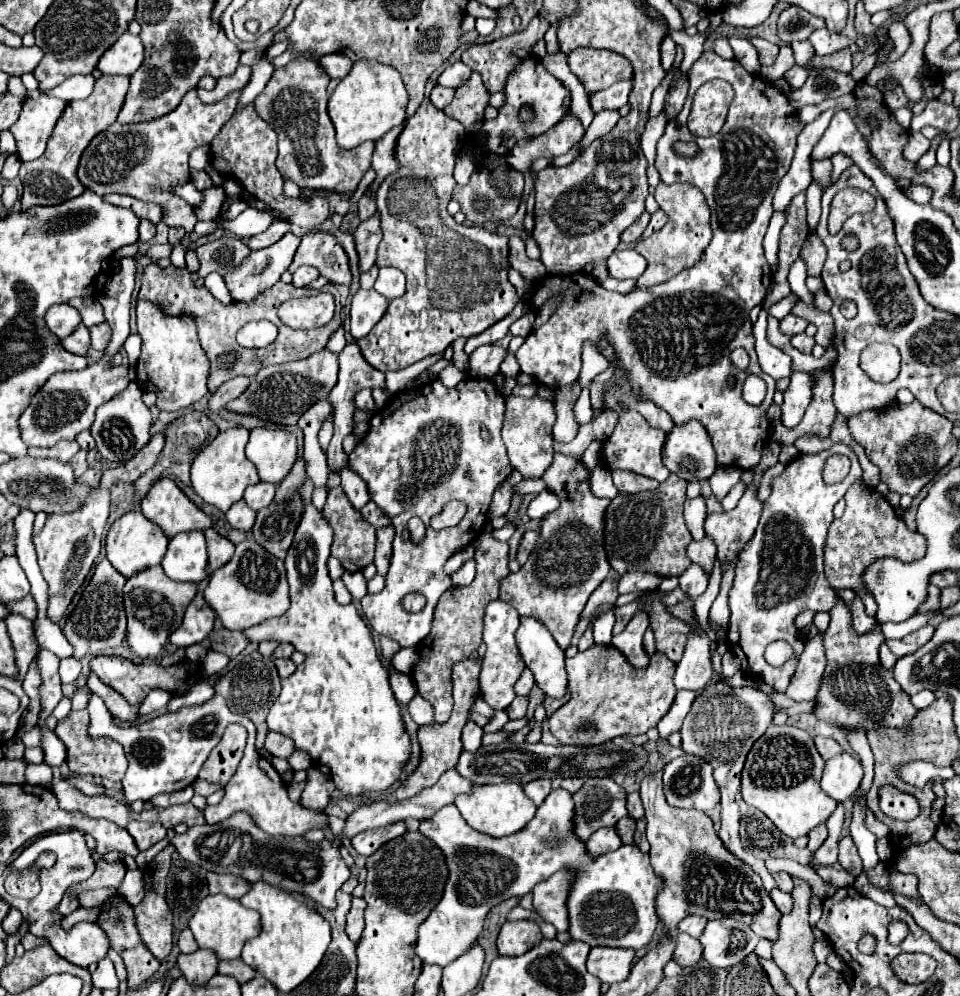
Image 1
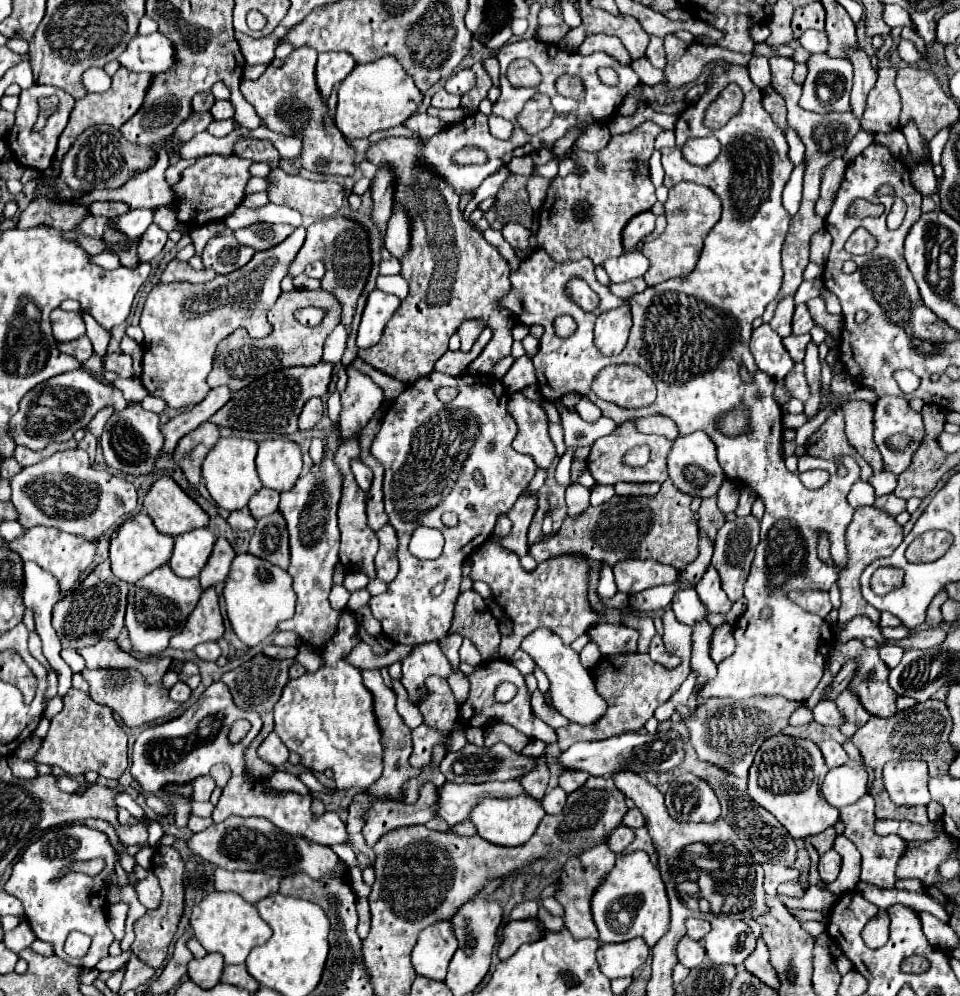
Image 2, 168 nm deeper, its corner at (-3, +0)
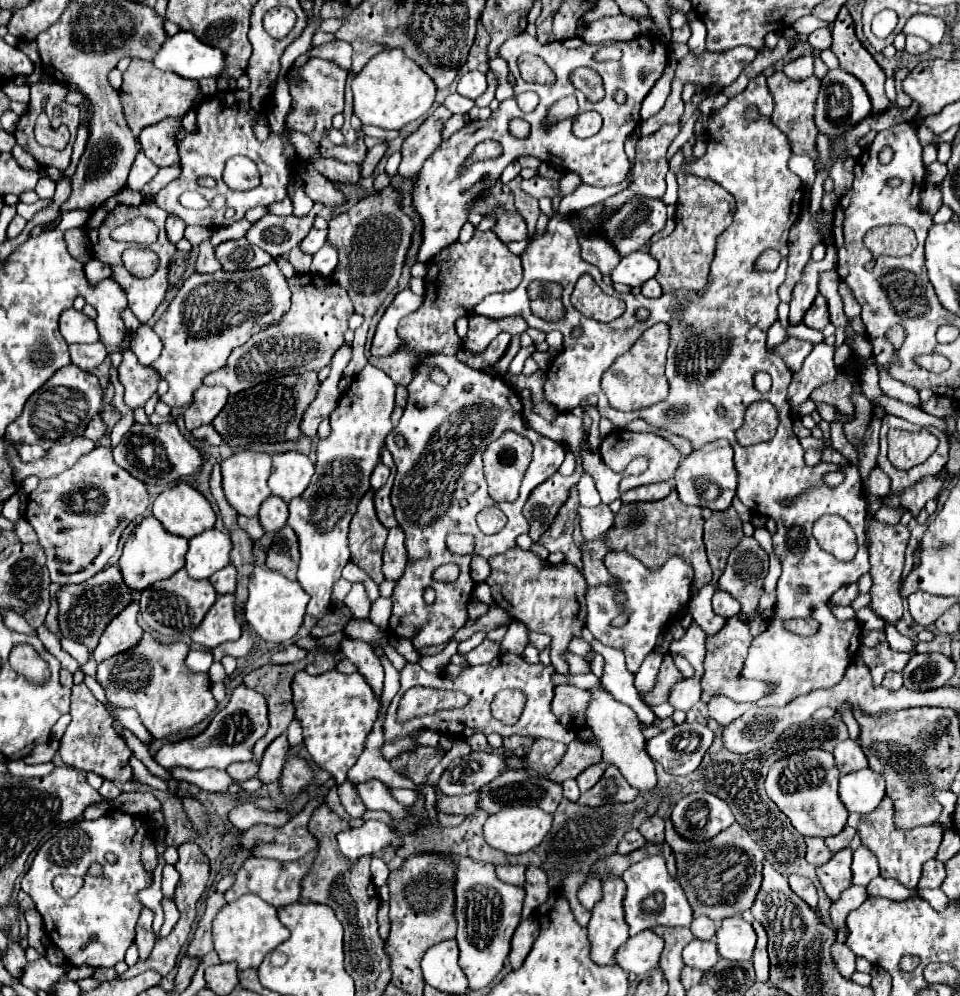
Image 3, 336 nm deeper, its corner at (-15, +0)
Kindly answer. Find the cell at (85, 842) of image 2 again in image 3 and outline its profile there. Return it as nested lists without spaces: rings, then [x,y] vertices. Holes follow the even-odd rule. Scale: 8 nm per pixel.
[[[113,810],[99,820],[79,820],[61,828],[39,848],[29,872],[21,880],[21,890],[33,898],[37,912],[43,916],[47,936],[65,952],[69,964],[109,968],[123,960],[125,950],[135,938],[135,924],[141,912],[141,904],[137,902],[135,894],[141,888],[151,886],[151,876],[141,866],[141,840],[149,830],[151,826],[145,818],[141,822],[141,818]],[[107,852],[117,856],[117,864],[109,864],[105,860]],[[93,862],[103,866],[101,876],[89,874],[89,866]],[[57,874],[81,876],[81,890],[69,900],[61,898],[51,884]],[[91,934],[97,934],[95,942],[89,942]],[[83,946],[87,946],[87,952],[81,950]]]

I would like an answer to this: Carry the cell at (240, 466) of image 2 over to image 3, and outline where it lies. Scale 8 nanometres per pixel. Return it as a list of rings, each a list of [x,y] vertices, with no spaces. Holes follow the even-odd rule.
[[[241,450],[221,462],[223,490],[227,502],[243,516],[257,516],[263,500],[271,496],[267,478],[271,454]]]

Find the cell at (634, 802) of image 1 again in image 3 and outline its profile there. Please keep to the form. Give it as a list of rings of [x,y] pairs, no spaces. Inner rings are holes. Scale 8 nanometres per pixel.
[[[651,816],[647,818],[641,826],[639,832],[645,836],[645,840],[649,842],[663,842],[663,818],[659,816]]]

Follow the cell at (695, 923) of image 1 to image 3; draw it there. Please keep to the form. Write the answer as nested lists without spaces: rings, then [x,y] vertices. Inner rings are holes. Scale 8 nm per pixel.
[[[699,916],[699,918],[695,918],[693,922],[691,922],[691,932],[693,932],[693,936],[695,938],[699,938],[699,940],[713,940],[715,938],[715,932],[717,932],[717,922],[715,920],[711,920],[711,918],[707,918],[707,916]]]

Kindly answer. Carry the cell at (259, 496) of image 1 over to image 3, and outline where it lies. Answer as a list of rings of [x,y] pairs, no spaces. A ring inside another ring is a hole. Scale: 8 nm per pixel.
[[[269,496],[259,510],[259,520],[265,532],[277,532],[287,522],[287,502],[283,498]]]

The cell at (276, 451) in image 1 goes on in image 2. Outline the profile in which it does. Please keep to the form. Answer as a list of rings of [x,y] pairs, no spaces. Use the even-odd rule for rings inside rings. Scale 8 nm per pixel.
[[[287,438],[263,440],[257,452],[257,474],[265,488],[285,492],[295,486],[301,474],[299,444]]]

